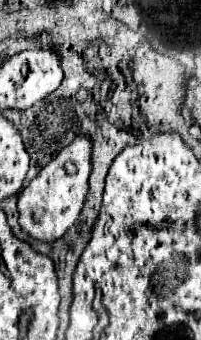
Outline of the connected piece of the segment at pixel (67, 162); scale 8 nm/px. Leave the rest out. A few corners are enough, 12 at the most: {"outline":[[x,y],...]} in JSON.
{"outline":[[80,135],[18,195],[18,221],[52,243],[88,193],[92,143]]}

